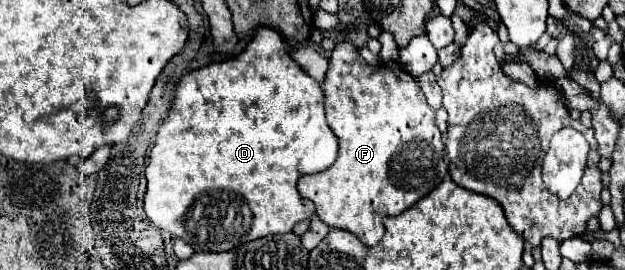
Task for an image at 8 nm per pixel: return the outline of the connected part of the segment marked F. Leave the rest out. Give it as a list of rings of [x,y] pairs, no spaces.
[[[348,39],[336,43],[322,89],[326,95],[326,121],[338,137],[340,153],[334,165],[326,171],[302,175],[298,181],[298,191],[306,199],[314,201],[316,215],[324,219],[328,227],[348,229],[362,239],[364,245],[374,247],[384,237],[384,217],[398,215],[412,207],[418,199],[434,191],[448,175],[448,163],[444,159],[446,149],[440,131],[434,125],[436,111],[426,103],[424,93],[408,71],[404,71],[400,65],[390,67],[384,63],[380,63],[376,71],[374,65],[360,57],[358,47],[354,47]]]

